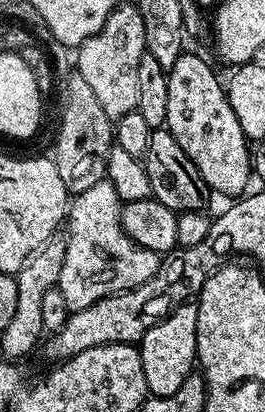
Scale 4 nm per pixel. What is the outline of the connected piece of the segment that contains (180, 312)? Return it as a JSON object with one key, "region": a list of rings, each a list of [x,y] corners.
{"region":[[[195,303],[179,305],[164,321],[149,327],[143,340],[138,342],[141,368],[145,370],[145,383],[150,396],[173,395],[173,391],[177,391],[177,387],[181,387],[181,383],[185,383],[185,379],[196,368],[198,310],[198,304]]]}

